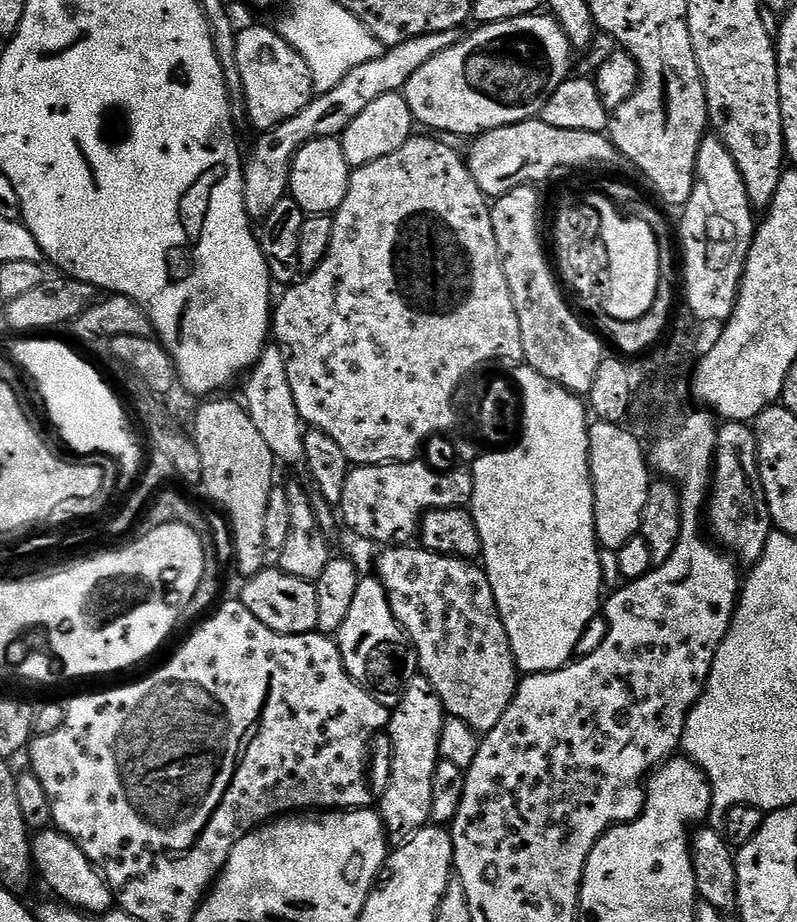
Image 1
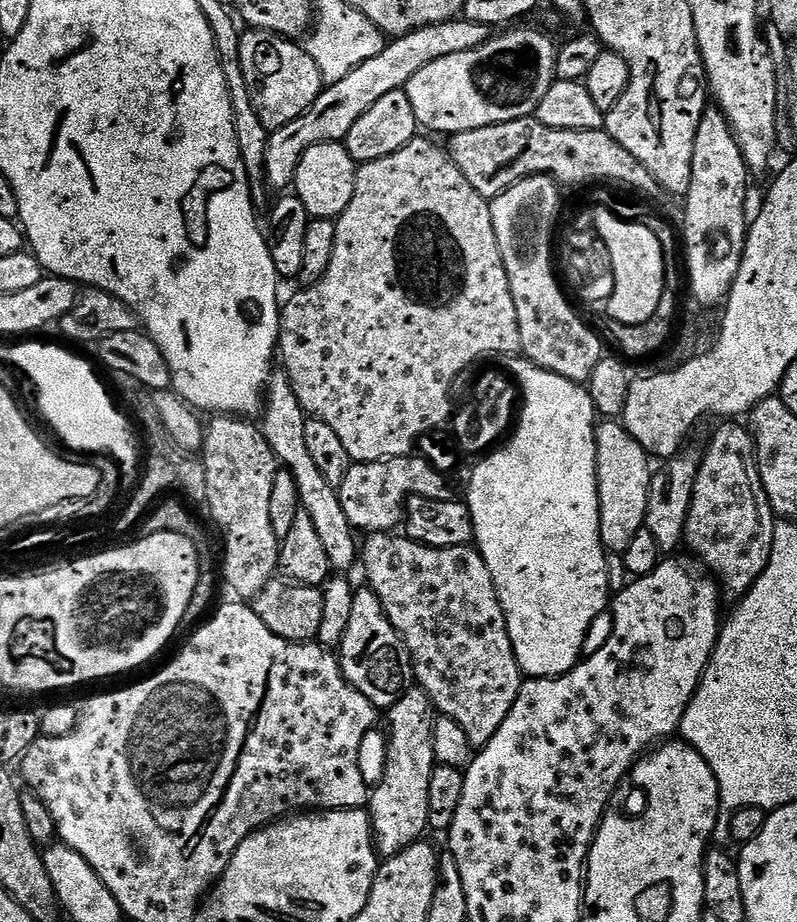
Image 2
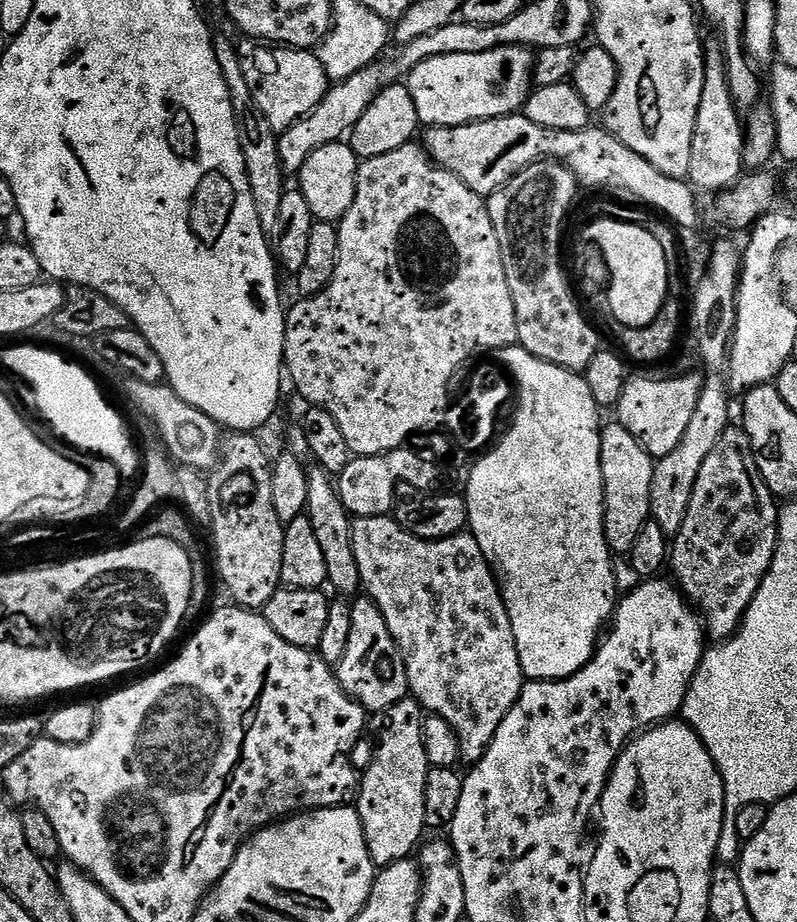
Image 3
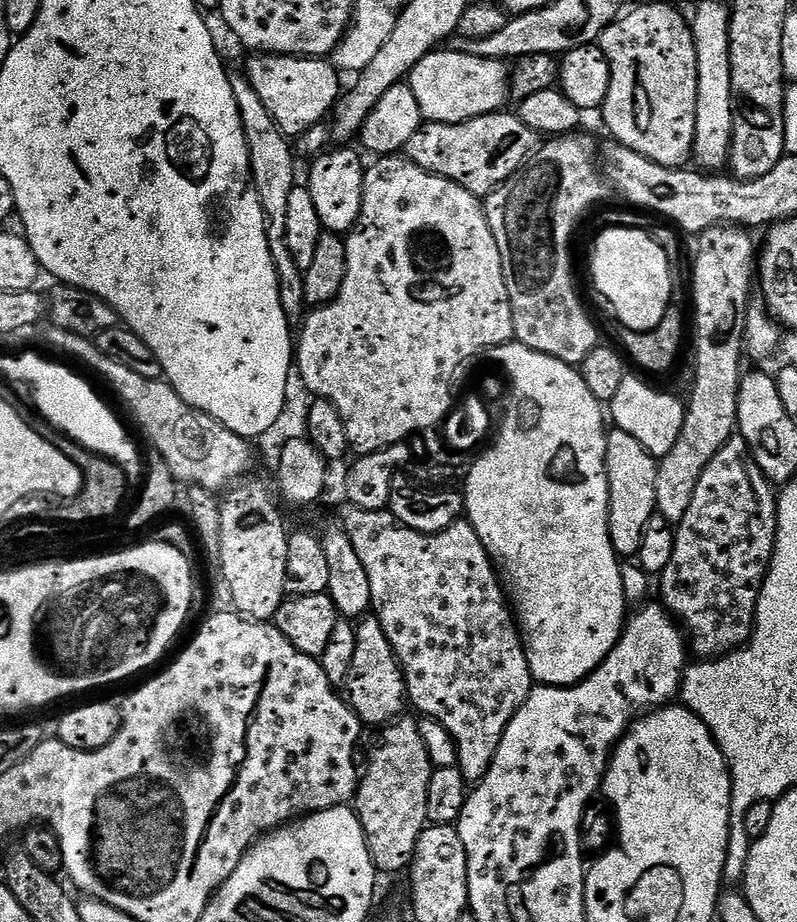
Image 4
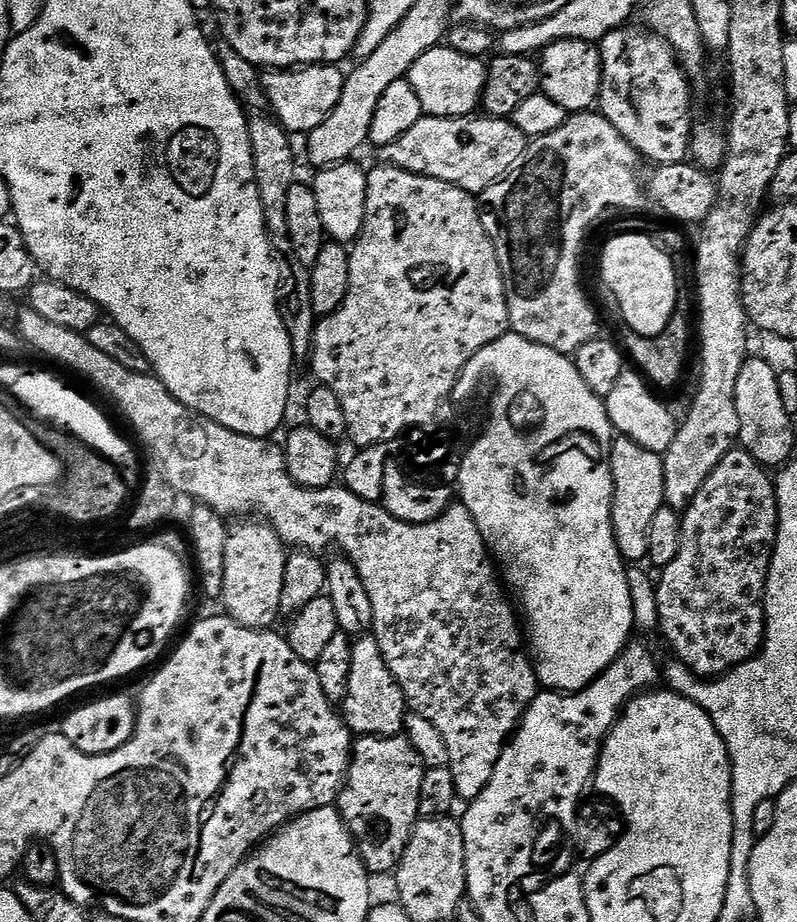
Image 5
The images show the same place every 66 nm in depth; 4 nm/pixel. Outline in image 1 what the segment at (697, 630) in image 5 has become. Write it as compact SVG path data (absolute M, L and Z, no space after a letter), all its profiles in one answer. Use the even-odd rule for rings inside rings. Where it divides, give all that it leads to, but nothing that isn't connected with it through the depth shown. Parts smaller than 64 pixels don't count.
M730 420L717 427L716 463L712 466L712 487L706 505L706 524L710 532L712 527L711 535L715 543L735 557L741 565L745 564L744 566L760 561L762 550L766 550L766 538L774 530L762 490L760 470L756 467L757 454L756 433L747 423Z

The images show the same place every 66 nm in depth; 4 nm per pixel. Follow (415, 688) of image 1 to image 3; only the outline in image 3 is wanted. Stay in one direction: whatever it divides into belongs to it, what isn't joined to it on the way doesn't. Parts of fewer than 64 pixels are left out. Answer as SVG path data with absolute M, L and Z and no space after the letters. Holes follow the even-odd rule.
M411 698L388 708L386 713L388 721L385 722L384 733L380 736L380 749L373 754L368 769L365 772L363 769L362 779L358 784L358 799L354 807L360 814L368 853L377 869L390 866L399 860L409 859L426 836L424 827L426 822L426 778L430 765L426 758L426 750L422 746L422 726L425 715L424 707Z

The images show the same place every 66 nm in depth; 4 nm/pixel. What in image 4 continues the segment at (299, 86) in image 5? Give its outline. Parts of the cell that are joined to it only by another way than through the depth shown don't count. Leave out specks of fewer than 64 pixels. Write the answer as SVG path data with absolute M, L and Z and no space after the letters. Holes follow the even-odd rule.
M252 54L249 57L246 75L252 83L254 94L262 98L262 106L270 110L270 118L274 118L278 130L282 130L284 136L302 136L335 109L342 95L342 76L331 59L275 54Z

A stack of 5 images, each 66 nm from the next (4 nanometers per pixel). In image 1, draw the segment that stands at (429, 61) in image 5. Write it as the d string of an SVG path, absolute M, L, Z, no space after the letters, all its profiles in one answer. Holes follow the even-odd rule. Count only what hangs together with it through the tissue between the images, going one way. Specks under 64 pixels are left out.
M551 14L519 16L518 18L510 18L506 22L481 24L475 30L477 32L472 32L469 36L465 35L450 50L446 50L442 54L430 58L430 62L426 62L426 66L422 66L422 70L418 70L418 74L414 74L414 78L410 78L407 84L404 85L402 91L412 111L413 121L415 121L417 125L425 124L425 126L428 127L425 129L431 130L433 133L449 132L450 134L458 134L465 138L475 138L484 132L494 130L498 126L510 126L523 120L531 120L539 117L540 112L550 98L550 94L554 94L554 90L558 90L558 86L562 86L562 82L569 79L571 72L568 71L574 68L574 60L572 64L572 55L574 55L572 43L566 38L562 26Z

